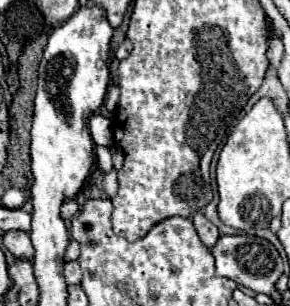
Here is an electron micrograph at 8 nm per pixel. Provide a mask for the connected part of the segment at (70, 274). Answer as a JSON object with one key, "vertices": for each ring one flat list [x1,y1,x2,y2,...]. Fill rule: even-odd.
{"vertices":[[66,262,64,264,64,278,66,278,68,284,80,284,82,272,80,272,78,262]]}

